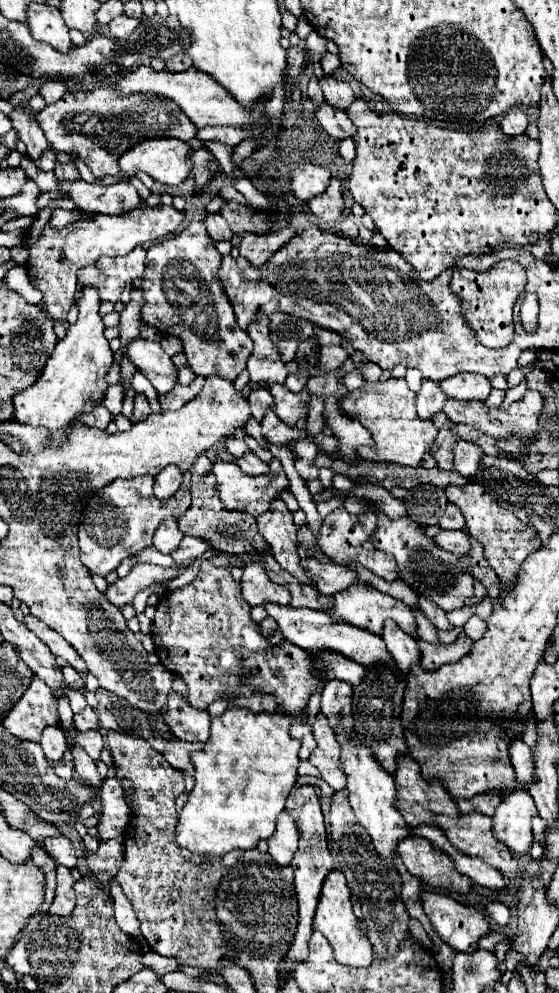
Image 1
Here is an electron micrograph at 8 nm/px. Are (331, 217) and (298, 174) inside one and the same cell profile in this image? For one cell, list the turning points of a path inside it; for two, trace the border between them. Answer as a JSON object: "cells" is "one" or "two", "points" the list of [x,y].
{"cells":"two","points":[[305,204],[306,202],[309,202],[313,197],[320,195],[321,193],[323,193],[323,191],[325,191],[325,189],[327,189],[332,176]]}

